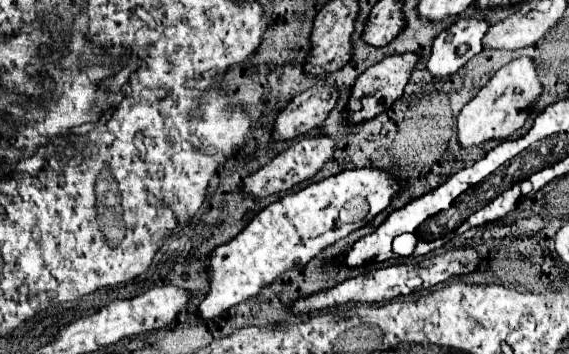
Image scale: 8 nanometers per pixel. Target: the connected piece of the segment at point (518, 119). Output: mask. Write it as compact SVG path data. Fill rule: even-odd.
M519 57L511 63L503 65L491 81L463 107L463 111L457 117L457 129L459 129L459 143L463 147L475 147L489 139L507 139L517 129L521 129L535 107L543 87L537 77L537 69L531 57Z

